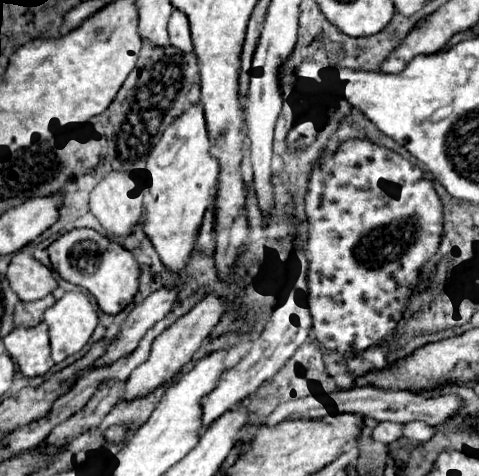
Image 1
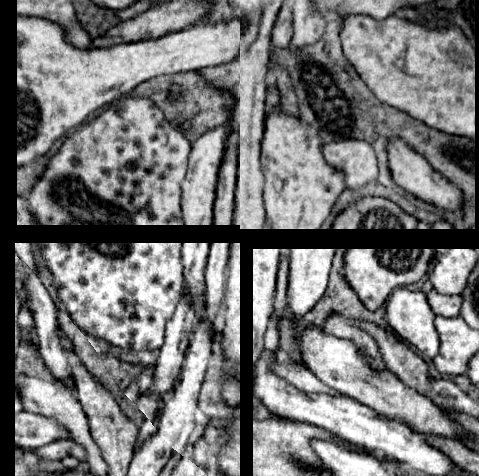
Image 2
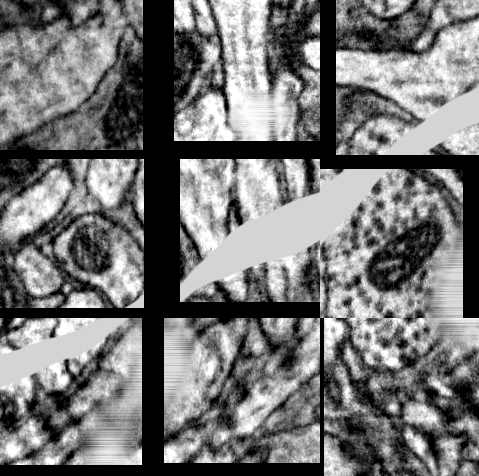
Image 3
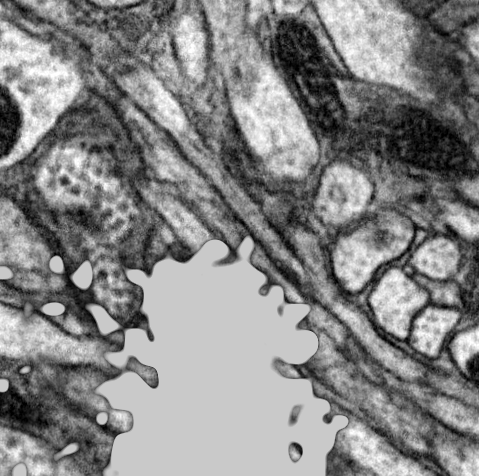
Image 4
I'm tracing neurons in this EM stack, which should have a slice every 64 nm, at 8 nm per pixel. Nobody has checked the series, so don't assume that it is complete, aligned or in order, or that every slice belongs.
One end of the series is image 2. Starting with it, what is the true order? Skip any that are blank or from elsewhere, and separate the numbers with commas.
2, 3, 1, 4

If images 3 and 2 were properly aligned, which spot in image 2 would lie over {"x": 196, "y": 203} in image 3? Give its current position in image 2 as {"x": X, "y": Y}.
{"x": 303, "y": 207}

